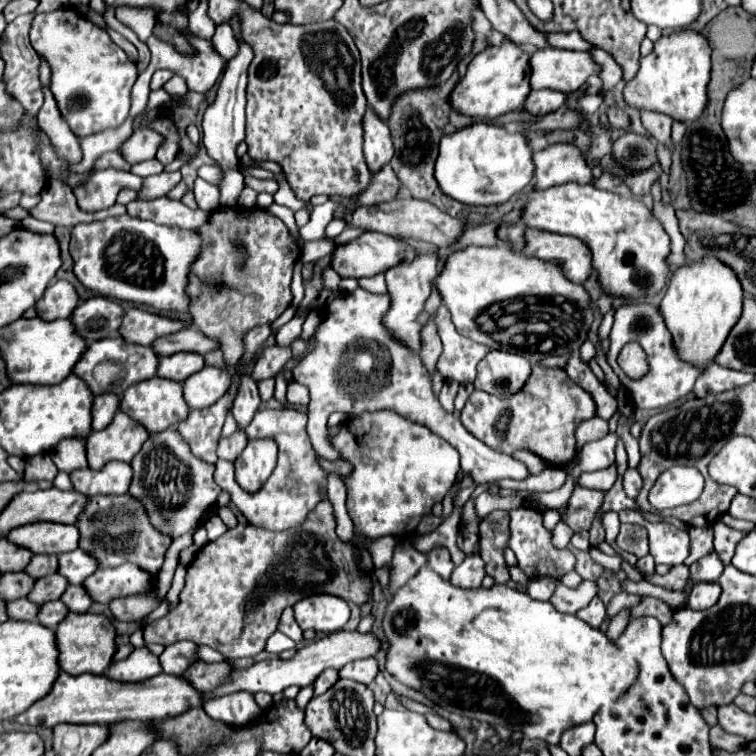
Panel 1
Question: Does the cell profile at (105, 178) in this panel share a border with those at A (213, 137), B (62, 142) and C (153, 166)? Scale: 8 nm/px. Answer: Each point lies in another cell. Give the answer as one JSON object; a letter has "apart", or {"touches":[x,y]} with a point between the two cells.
{"A":"apart","B":"apart","C":{"touches":[135,173]}}

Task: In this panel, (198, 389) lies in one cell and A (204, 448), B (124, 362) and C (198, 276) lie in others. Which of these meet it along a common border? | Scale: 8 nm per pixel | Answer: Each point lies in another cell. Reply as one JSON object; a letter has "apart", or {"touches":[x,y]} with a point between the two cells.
{"A":{"touches":[214,402]},"B":"apart","C":{"touches":[228,375]}}

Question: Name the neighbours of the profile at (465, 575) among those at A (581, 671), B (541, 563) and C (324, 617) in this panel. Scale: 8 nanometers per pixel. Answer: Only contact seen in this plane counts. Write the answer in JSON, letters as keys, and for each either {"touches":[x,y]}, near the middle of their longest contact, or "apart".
{"A":{"touches":[462,588]},"B":"apart","C":"apart"}

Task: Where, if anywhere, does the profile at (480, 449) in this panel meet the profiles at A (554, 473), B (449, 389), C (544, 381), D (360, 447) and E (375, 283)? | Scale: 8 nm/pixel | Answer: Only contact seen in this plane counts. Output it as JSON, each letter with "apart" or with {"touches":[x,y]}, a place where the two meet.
{"A":{"touches":[511,479]},"B":{"touches":[442,406]},"C":{"touches":[480,439]},"D":{"touches":[416,423]},"E":{"touches":[372,291]}}

